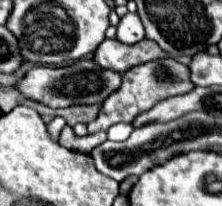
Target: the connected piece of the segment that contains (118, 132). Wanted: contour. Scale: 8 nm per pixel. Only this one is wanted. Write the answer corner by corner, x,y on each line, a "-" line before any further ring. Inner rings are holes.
115,124
107,130
107,136
109,136
109,140
121,142
121,140
127,140
131,136
131,132
133,132
133,124

